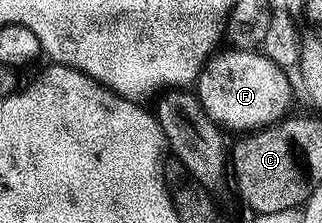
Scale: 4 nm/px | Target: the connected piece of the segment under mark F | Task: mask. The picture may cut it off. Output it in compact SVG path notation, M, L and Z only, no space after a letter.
M224 49L213 54L204 64L194 84L194 94L206 114L222 129L251 133L271 127L289 114L292 83L288 75L285 68L279 67L262 53Z

